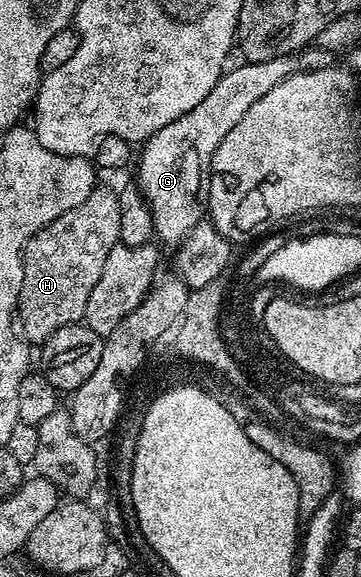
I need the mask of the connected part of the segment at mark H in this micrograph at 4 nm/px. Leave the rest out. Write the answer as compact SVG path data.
M95 195L83 200L84 212L69 221L68 236L58 240L49 255L24 255L22 289L20 300L16 302L16 315L22 317L26 313L28 317L26 339L29 344L42 345L58 329L83 320L90 292L106 266L110 249L116 246L121 208L116 207L115 198Z

